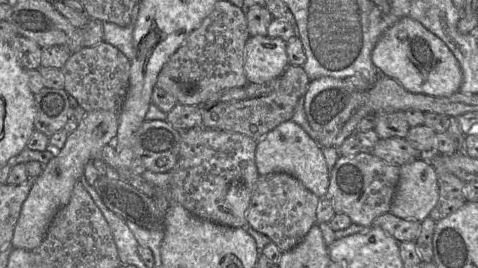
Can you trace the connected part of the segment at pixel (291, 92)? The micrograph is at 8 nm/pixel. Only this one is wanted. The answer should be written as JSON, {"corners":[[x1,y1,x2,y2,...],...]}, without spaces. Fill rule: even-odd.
{"corners":[[289,64,279,77,279,86,272,93,241,101,218,103,210,108,202,108,202,126,239,133,259,141,281,123,291,120,298,100,305,95,310,81,302,66]]}

